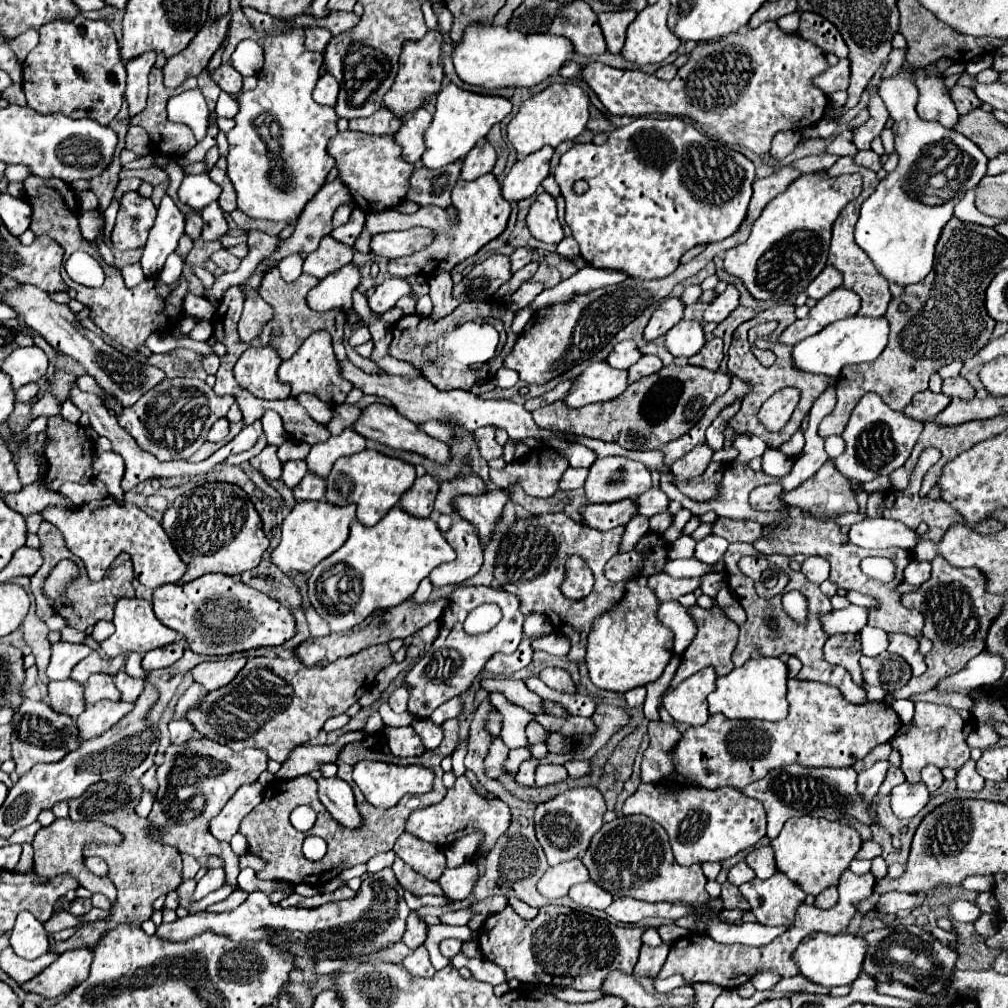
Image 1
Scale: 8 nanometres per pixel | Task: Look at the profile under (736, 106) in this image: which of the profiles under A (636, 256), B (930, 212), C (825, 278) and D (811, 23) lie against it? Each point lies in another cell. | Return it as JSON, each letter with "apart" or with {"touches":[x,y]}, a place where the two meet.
{"A":{"touches":[684,119]},"B":"apart","C":"apart","D":{"touches":[812,42]}}

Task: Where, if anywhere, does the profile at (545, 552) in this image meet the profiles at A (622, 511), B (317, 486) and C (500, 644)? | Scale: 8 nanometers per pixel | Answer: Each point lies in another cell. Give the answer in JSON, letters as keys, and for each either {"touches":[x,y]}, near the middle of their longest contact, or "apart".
{"A":{"touches":[600,528]},"B":"apart","C":{"touches":[513,594]}}

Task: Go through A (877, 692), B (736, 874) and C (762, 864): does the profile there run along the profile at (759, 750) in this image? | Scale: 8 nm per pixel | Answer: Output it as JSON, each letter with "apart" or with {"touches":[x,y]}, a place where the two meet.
{"A":{"touches":[876,702]},"B":"apart","C":"apart"}

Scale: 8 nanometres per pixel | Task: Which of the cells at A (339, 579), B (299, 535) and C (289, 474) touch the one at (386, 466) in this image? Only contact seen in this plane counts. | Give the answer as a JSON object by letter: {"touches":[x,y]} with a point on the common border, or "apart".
{"A":{"touches":[378,520]},"B":{"touches":[343,505]},"C":"apart"}

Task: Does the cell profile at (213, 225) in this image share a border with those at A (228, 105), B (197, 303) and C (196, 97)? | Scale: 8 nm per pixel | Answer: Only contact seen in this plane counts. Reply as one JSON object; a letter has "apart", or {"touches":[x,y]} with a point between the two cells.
{"A":"apart","B":"apart","C":"apart"}

